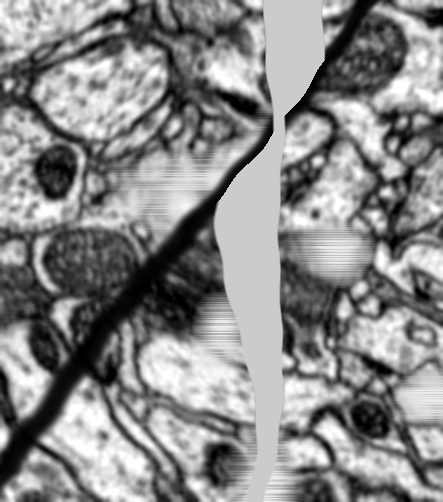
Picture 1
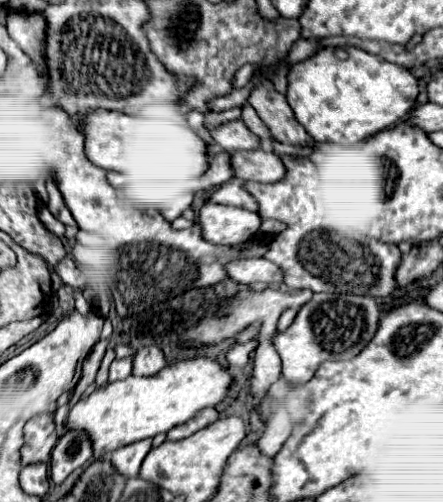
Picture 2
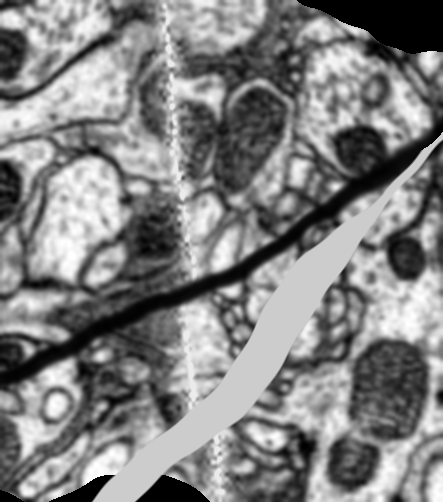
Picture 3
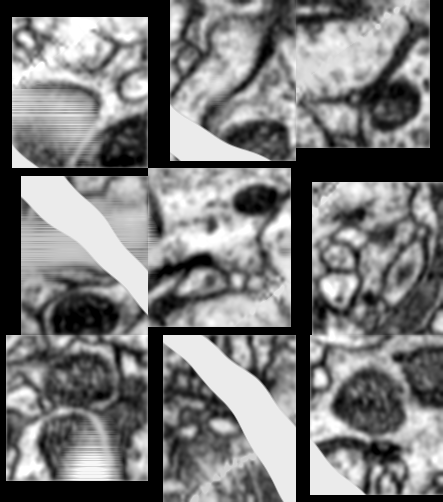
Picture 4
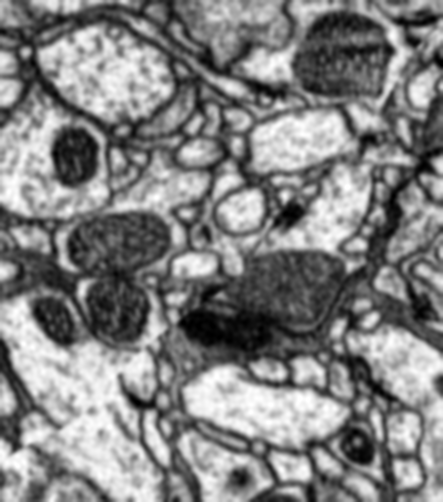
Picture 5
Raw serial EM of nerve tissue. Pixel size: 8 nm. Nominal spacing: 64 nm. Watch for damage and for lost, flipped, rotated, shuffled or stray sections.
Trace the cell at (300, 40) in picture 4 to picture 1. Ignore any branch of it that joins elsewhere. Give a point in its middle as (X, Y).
(101, 91)

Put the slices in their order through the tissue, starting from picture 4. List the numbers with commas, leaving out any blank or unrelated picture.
4, 3, 1, 5, 2

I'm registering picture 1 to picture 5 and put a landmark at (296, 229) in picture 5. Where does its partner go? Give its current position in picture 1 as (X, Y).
(304, 205)

